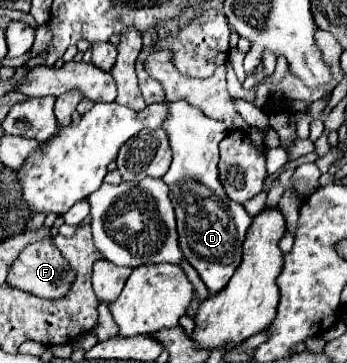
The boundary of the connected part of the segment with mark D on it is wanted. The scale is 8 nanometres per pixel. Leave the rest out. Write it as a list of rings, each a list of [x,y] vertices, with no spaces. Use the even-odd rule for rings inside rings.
[[[172,101],[168,103],[168,117],[162,129],[168,133],[172,147],[172,165],[162,181],[168,183],[170,201],[176,209],[180,249],[206,283],[208,293],[216,295],[242,263],[242,241],[252,223],[246,209],[234,203],[218,181],[218,143],[224,139],[226,127],[186,101]]]

